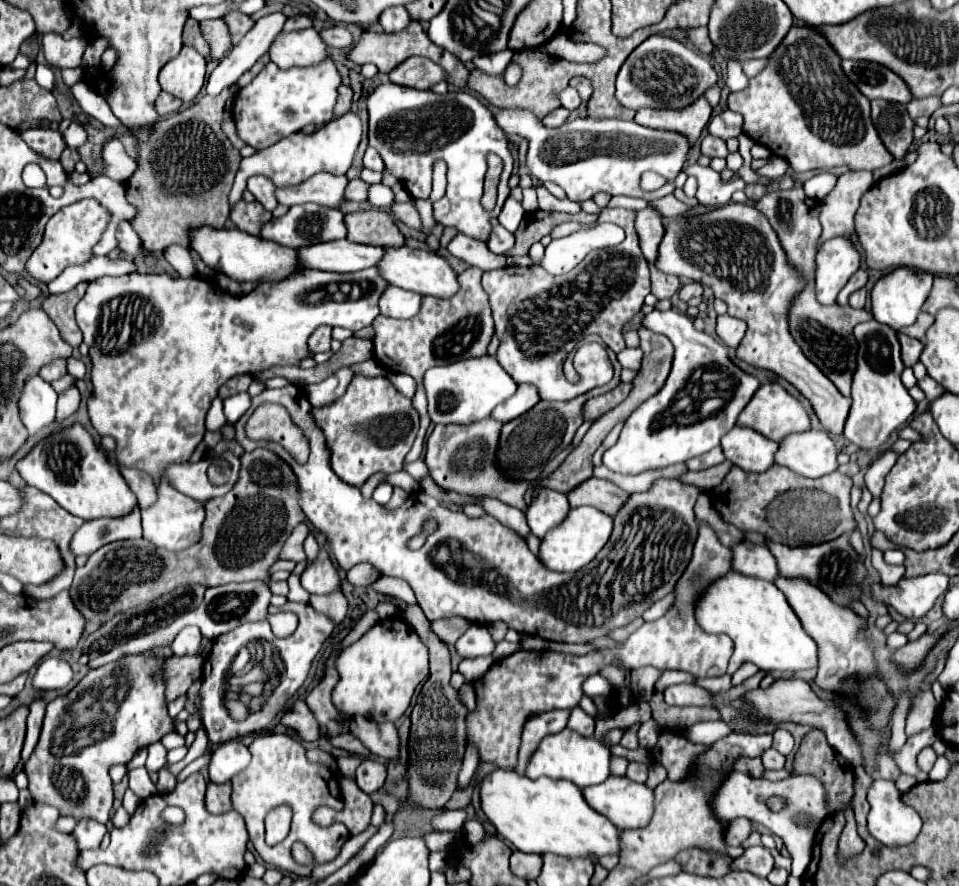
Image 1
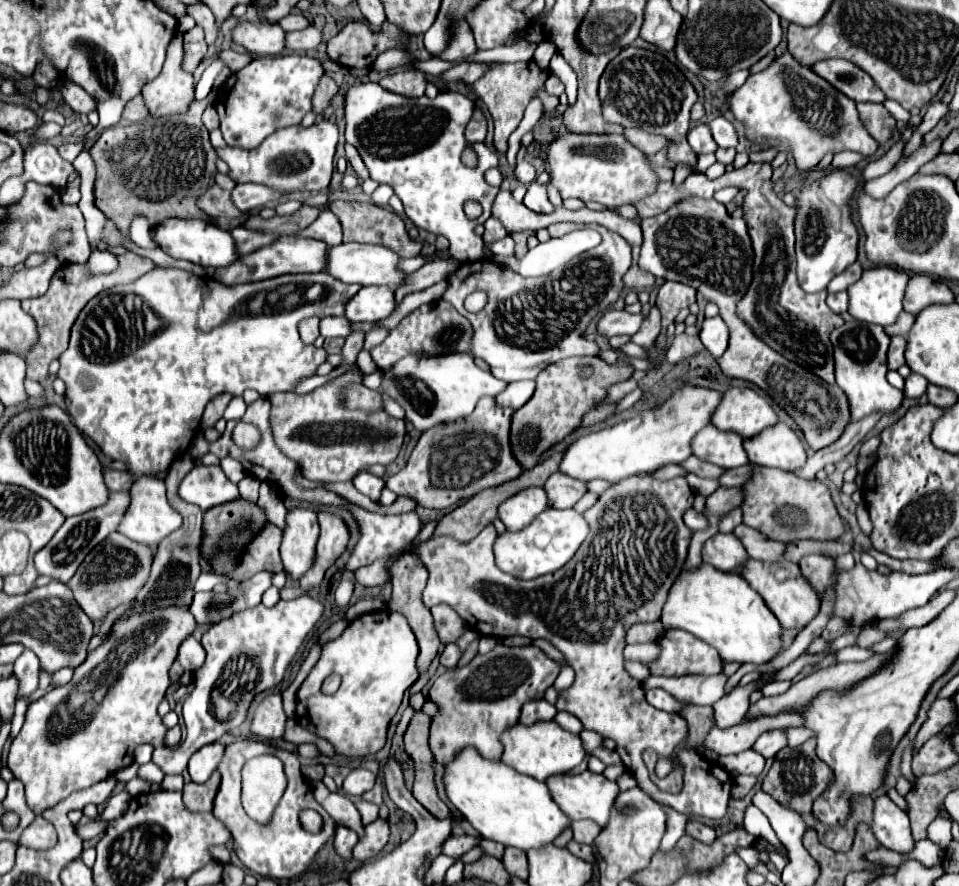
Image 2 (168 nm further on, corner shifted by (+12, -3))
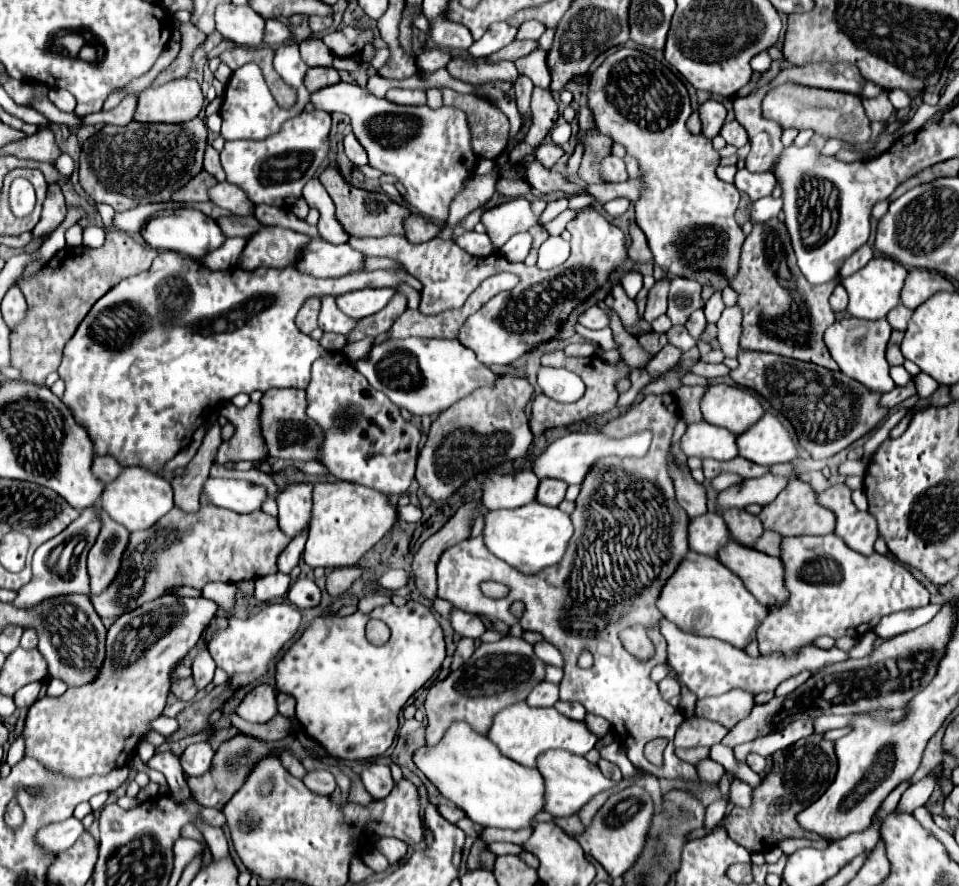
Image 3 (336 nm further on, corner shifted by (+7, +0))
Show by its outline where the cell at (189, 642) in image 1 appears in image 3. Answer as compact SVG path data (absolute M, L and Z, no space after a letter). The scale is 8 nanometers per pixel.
M199 649L197 655L193 657L193 677L195 677L195 683L197 683L197 689L203 689L211 683L213 679L213 673L215 673L215 661L213 657L209 655L207 649Z

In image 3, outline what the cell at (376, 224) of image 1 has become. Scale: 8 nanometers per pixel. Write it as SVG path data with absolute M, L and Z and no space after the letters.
M329 165L321 175L319 181L325 185L329 197L333 199L335 207L337 207L337 219L339 223L345 227L345 231L351 237L383 237L383 235L405 235L405 219L407 219L407 207L397 205L393 201L389 201L387 195L383 193L369 193L357 187L351 187L349 183L343 181L343 177L339 175L335 165Z

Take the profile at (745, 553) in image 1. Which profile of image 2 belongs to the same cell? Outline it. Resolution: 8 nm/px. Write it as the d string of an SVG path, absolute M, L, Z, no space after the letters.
M722 534L708 538L702 546L702 560L724 572L738 572L748 560L748 554L734 534Z

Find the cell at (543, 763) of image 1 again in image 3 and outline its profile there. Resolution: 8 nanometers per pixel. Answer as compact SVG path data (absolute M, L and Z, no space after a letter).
M525 701L515 703L505 711L499 711L499 715L493 719L493 727L489 729L489 739L497 745L497 749L505 757L525 767L537 767L537 757L549 749L563 749L575 755L585 755L597 743L597 737L585 727L583 721L571 721L553 707L549 709L525 707Z

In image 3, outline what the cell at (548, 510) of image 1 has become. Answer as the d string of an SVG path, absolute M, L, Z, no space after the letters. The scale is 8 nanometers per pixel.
M531 471L515 475L495 475L483 487L483 505L489 511L517 509L537 501L539 477Z

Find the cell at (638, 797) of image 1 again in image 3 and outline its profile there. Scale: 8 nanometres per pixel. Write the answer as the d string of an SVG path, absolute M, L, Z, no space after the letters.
M547 751L545 755L541 755L537 769L545 779L545 811L549 811L553 817L577 815L595 795L617 787L617 783L605 777L597 765L589 763L585 757L569 755L567 751Z

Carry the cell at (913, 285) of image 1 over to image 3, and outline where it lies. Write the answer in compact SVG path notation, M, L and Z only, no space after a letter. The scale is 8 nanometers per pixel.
M889 257L871 259L861 271L853 273L849 279L841 279L841 283L845 285L845 289L849 293L847 313L851 317L869 319L869 321L883 319L893 307L897 307L901 303L901 289L905 285L905 277L907 277L907 269L901 263L895 263Z

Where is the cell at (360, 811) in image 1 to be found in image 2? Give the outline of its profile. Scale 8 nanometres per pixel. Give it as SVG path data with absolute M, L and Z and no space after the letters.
M336 826L336 836L334 836L334 850L340 858L350 860L352 858L352 848L358 842L358 834L346 826Z

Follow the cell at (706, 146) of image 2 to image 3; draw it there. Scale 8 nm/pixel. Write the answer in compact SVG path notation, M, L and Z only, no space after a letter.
M709 99L707 103L703 103L699 107L699 115L701 115L701 125L703 125L703 131L701 131L703 137L707 137L707 139L717 137L721 125L725 121L725 115L727 115L725 107L721 103L717 103L715 99Z

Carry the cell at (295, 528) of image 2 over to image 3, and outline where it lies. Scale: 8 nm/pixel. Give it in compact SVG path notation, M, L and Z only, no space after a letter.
M295 483L287 485L279 495L277 495L277 505L279 505L279 527L287 537L297 537L309 529L311 517L313 517L313 495L311 495L313 485L309 483Z

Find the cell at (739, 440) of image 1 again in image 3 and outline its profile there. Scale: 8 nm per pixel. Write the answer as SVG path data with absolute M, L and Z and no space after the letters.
M707 421L693 423L687 427L685 435L681 437L681 449L687 457L695 455L699 459L717 459L729 461L735 459L737 453L737 437L721 427L715 427Z

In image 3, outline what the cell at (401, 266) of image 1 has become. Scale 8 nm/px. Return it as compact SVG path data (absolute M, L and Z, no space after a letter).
M313 239L309 247L305 247L305 255L301 263L297 263L299 271L305 271L315 277L343 277L349 273L361 273L365 267L365 255L353 249L349 243L333 245L325 239Z

